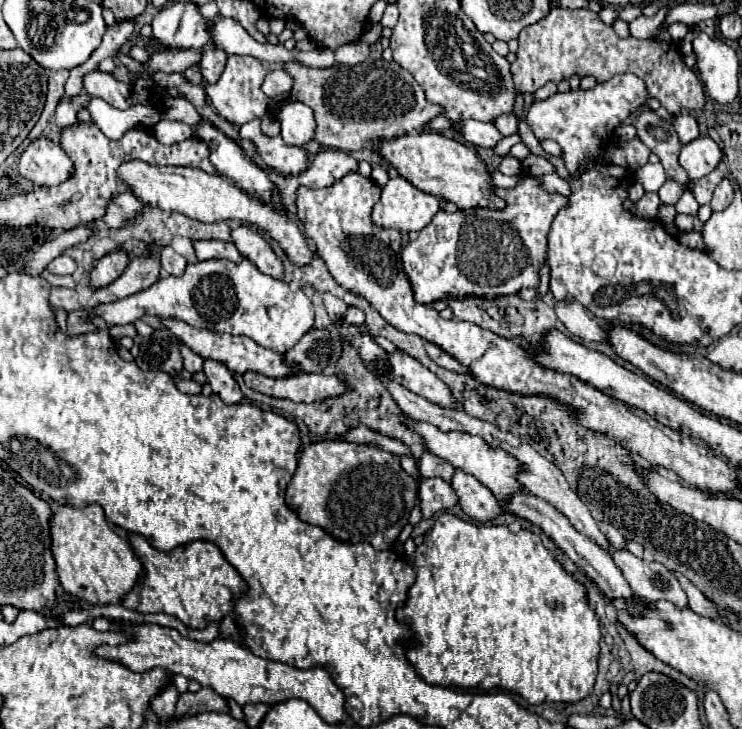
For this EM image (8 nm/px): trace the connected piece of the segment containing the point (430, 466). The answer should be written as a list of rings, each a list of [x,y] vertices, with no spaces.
[[[424,452],[420,456],[418,468],[420,468],[422,478],[442,478],[446,482],[452,482],[452,476],[456,472],[452,464],[448,464],[446,460],[440,460],[438,456],[432,456],[430,452]]]

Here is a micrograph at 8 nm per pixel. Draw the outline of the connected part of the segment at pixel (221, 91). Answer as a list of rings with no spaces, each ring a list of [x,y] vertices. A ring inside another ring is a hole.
[[[230,56],[220,80],[216,84],[208,84],[206,94],[210,96],[212,106],[218,110],[218,114],[222,118],[226,118],[230,124],[242,126],[254,118],[262,118],[264,114],[268,114],[268,96],[260,88],[266,74],[268,74],[268,70],[264,68],[264,64],[258,58],[254,58],[254,56]]]

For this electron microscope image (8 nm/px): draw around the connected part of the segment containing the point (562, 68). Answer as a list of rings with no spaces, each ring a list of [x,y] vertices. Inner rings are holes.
[[[552,8],[542,20],[522,28],[518,36],[520,48],[518,58],[512,64],[516,92],[536,92],[546,82],[560,82],[562,78],[570,78],[572,74],[594,74],[598,82],[610,80],[616,74],[632,72],[640,76],[648,84],[648,92],[656,98],[670,114],[680,114],[680,108],[700,110],[704,106],[704,88],[684,62],[682,54],[670,44],[666,46],[660,40],[636,40],[636,38],[618,38],[612,26],[606,26],[598,14],[590,10],[568,10],[568,8]],[[668,58],[670,62],[664,66],[662,62]]]

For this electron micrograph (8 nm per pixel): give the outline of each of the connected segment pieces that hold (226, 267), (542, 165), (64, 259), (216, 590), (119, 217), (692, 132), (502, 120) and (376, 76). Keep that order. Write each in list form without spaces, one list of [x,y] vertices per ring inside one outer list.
[[[214,258],[214,260],[204,260],[196,264],[188,264],[182,276],[166,276],[154,282],[148,290],[142,290],[134,296],[128,296],[124,300],[116,300],[110,304],[100,304],[96,308],[86,310],[88,320],[94,316],[102,316],[108,326],[116,324],[134,324],[138,318],[152,314],[152,316],[180,316],[186,324],[192,324],[194,328],[206,328],[206,330],[220,330],[220,332],[230,332],[234,336],[248,336],[256,344],[276,350],[276,352],[286,352],[308,332],[314,324],[314,306],[310,298],[302,290],[292,290],[284,280],[276,280],[272,276],[262,274],[254,262],[248,258],[242,258],[240,264],[234,264],[224,258]]]
[[[528,154],[522,160],[522,164],[524,164],[524,170],[530,172],[532,176],[544,176],[544,174],[554,172],[554,166],[546,158],[540,158],[540,156],[534,156],[534,154]]]
[[[60,254],[58,258],[54,258],[50,264],[48,264],[48,270],[52,274],[72,274],[76,270],[76,262],[66,256],[66,254]]]
[[[132,534],[128,542],[144,568],[142,584],[136,584],[120,602],[128,610],[138,614],[162,612],[178,618],[190,630],[202,630],[210,622],[220,622],[228,616],[232,612],[232,598],[246,590],[240,574],[224,560],[222,552],[212,542],[196,540],[170,552],[156,550],[140,534]]]
[[[122,192],[108,202],[102,222],[106,222],[110,228],[120,228],[124,224],[124,220],[136,216],[136,212],[142,206],[144,204],[140,200],[136,200],[136,196],[132,196],[132,192]]]
[[[690,114],[676,116],[674,118],[674,128],[676,128],[682,144],[688,144],[688,142],[698,138],[698,124],[696,124],[696,120]]]
[[[500,116],[494,120],[494,126],[504,134],[504,136],[512,136],[518,132],[518,120],[516,116]]]
[[[376,60],[376,62],[362,62],[356,66],[350,64],[334,64],[330,68],[308,68],[300,62],[286,62],[282,64],[286,72],[292,74],[294,78],[294,90],[292,94],[308,104],[314,114],[316,114],[316,140],[324,148],[336,148],[342,152],[354,152],[362,150],[364,146],[378,144],[384,138],[394,138],[394,136],[404,136],[412,134],[412,130],[422,130],[422,126],[434,118],[440,116],[440,108],[434,104],[428,104],[424,90],[414,82],[412,74],[408,70],[402,70],[396,62],[386,62],[386,60]]]

